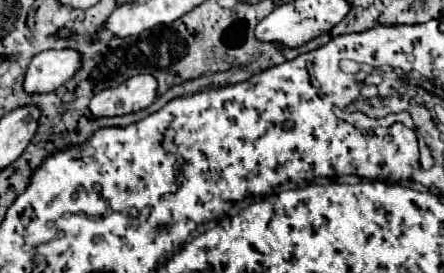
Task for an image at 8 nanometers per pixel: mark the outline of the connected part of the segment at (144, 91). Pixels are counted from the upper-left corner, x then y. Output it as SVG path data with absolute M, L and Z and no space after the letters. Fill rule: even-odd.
M135 75L117 87L109 87L97 93L89 103L89 109L95 117L125 115L149 107L155 97L157 79L153 75Z

